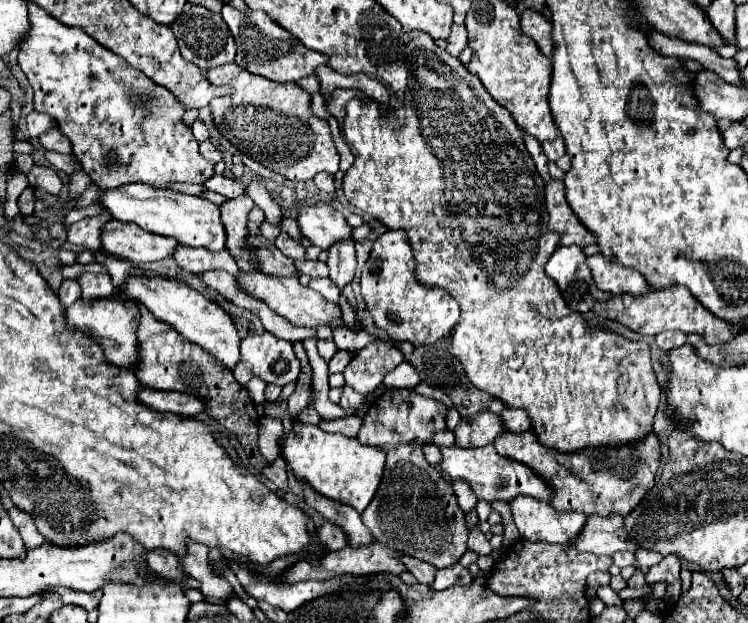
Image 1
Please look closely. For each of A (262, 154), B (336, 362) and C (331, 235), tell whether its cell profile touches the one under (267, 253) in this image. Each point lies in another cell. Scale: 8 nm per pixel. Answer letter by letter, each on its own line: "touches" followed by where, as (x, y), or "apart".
A: apart
B: apart
C: apart

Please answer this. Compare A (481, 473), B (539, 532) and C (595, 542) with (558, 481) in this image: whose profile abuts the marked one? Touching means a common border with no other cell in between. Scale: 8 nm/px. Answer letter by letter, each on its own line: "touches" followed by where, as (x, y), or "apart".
A: touches (528, 469)
B: touches (565, 511)
C: touches (605, 516)

